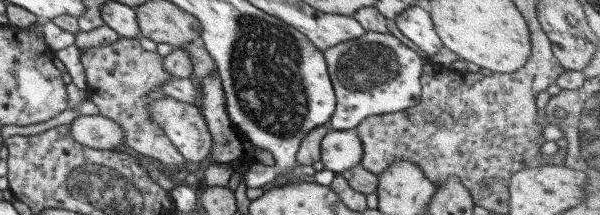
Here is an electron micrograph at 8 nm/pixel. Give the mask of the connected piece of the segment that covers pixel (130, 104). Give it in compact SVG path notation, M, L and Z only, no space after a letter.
M122 38L103 47L89 47L79 49L79 61L83 66L83 71L86 78L85 92L87 93L87 100L94 103L99 110L99 114L114 120L120 128L122 128L122 144L128 146L130 150L154 158L162 164L170 167L175 175L187 171L189 164L185 158L171 145L171 142L166 138L166 135L150 120L149 100L146 95L152 91L158 90L158 85L164 83L166 79L173 78L162 68L162 58L156 51L146 51L138 44L138 39Z

